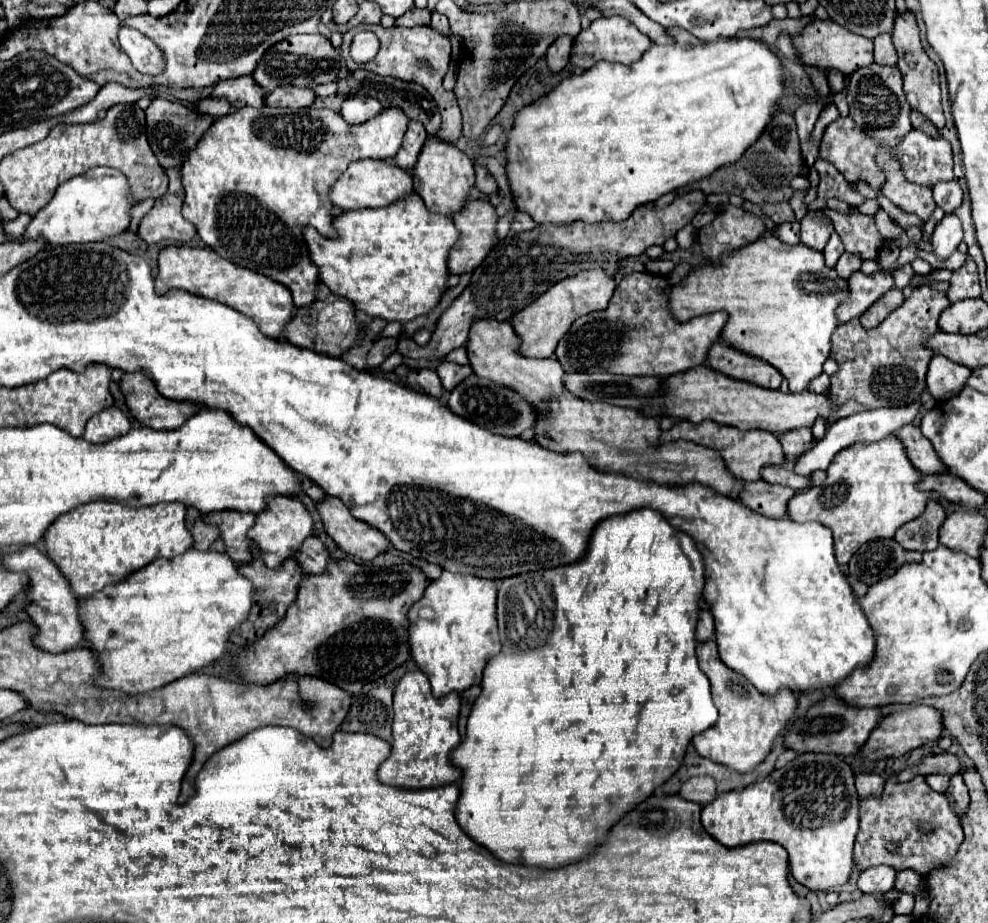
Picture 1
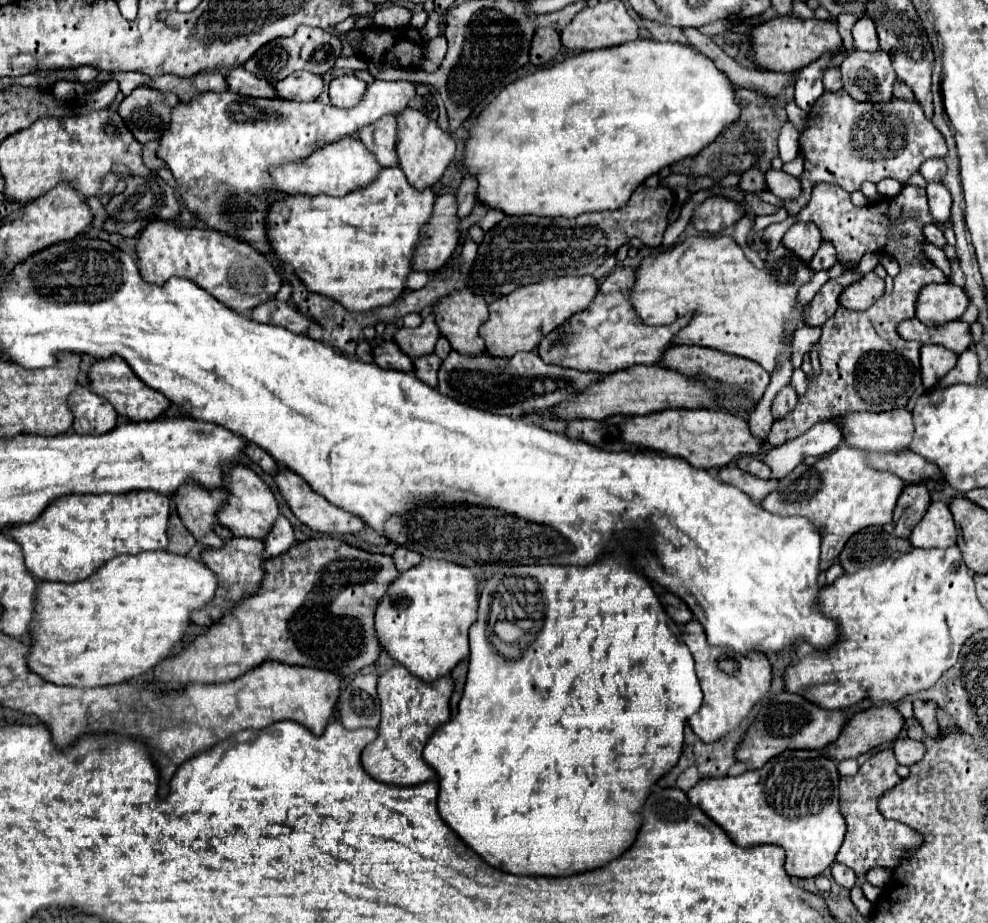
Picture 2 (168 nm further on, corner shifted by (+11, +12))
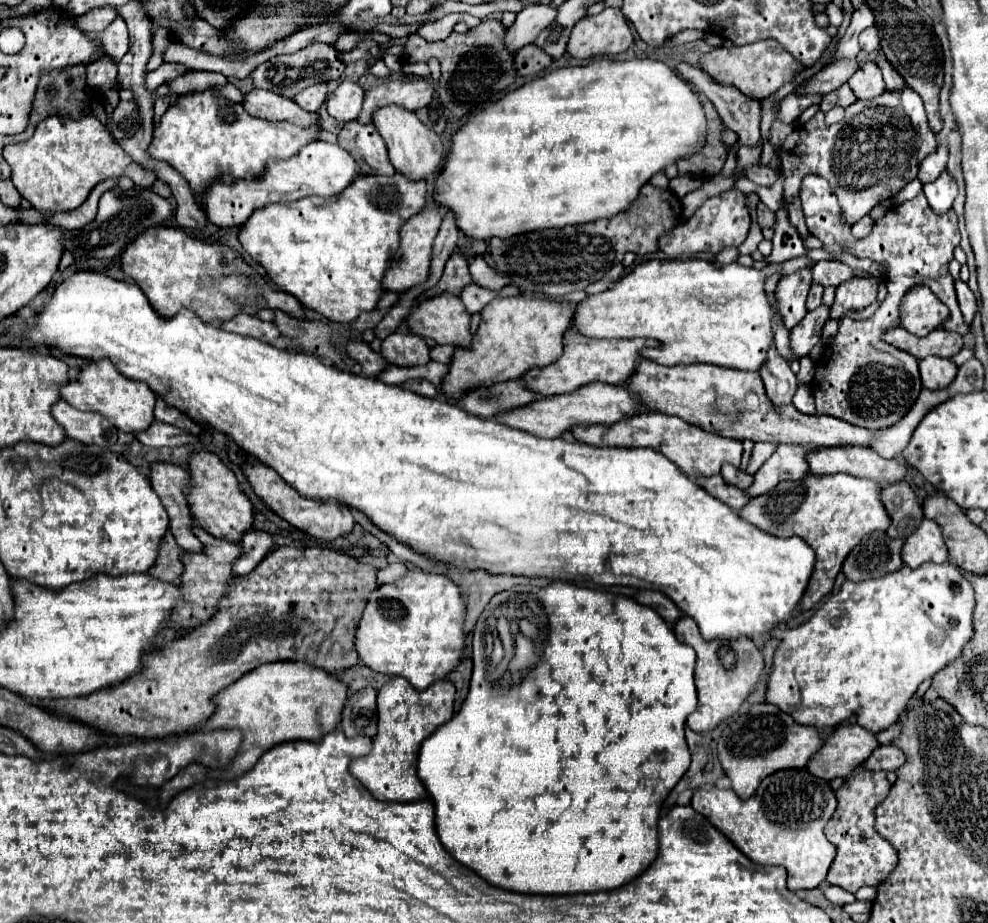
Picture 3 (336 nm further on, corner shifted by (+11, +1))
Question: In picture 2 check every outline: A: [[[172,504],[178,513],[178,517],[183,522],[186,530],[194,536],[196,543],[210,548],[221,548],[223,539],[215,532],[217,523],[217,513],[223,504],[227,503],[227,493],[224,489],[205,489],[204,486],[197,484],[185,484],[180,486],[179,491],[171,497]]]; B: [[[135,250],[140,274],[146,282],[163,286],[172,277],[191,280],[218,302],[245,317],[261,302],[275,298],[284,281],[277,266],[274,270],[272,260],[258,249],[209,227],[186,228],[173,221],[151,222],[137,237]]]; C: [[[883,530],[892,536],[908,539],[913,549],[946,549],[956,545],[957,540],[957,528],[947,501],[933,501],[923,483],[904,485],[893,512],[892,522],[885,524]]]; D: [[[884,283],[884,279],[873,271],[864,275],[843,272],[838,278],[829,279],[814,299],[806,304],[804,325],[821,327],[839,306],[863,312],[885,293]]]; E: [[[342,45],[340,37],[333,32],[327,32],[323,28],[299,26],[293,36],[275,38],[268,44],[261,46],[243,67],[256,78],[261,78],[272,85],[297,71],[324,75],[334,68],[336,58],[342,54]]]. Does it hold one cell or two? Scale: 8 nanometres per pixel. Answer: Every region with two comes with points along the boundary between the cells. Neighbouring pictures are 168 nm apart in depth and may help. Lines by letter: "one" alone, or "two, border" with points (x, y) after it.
A: one
B: one
C: two, border (932, 500), (923, 516), (909, 533), (908, 538)
D: two, border (863, 276), (853, 281), (839, 294), (839, 305)
E: one

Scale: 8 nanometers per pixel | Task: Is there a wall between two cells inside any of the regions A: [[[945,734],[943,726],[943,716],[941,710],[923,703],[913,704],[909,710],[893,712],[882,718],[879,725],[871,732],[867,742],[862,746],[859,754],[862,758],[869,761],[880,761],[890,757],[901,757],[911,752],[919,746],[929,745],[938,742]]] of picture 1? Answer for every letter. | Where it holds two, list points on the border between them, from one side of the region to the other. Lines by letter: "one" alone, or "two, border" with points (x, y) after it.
A: one

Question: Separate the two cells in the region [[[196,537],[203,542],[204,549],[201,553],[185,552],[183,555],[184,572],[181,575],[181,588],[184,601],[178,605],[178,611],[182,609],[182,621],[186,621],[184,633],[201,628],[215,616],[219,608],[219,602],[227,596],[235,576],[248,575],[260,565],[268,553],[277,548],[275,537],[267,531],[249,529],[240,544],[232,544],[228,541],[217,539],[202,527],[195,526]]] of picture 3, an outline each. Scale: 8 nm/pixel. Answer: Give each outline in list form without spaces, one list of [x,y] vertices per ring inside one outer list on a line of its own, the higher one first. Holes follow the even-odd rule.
[[[197,525],[194,532],[196,537],[200,538],[200,542],[203,542],[204,549],[201,553],[185,552],[183,555],[184,572],[181,575],[181,588],[184,601],[178,605],[178,611],[182,609],[182,621],[186,621],[184,633],[201,628],[215,616],[219,602],[227,596],[227,592],[235,582],[235,563],[243,556],[240,544],[217,539]]]
[[[249,529],[243,540],[240,541],[243,556],[235,563],[235,576],[248,575],[260,565],[268,553],[277,548],[275,537],[267,531]]]

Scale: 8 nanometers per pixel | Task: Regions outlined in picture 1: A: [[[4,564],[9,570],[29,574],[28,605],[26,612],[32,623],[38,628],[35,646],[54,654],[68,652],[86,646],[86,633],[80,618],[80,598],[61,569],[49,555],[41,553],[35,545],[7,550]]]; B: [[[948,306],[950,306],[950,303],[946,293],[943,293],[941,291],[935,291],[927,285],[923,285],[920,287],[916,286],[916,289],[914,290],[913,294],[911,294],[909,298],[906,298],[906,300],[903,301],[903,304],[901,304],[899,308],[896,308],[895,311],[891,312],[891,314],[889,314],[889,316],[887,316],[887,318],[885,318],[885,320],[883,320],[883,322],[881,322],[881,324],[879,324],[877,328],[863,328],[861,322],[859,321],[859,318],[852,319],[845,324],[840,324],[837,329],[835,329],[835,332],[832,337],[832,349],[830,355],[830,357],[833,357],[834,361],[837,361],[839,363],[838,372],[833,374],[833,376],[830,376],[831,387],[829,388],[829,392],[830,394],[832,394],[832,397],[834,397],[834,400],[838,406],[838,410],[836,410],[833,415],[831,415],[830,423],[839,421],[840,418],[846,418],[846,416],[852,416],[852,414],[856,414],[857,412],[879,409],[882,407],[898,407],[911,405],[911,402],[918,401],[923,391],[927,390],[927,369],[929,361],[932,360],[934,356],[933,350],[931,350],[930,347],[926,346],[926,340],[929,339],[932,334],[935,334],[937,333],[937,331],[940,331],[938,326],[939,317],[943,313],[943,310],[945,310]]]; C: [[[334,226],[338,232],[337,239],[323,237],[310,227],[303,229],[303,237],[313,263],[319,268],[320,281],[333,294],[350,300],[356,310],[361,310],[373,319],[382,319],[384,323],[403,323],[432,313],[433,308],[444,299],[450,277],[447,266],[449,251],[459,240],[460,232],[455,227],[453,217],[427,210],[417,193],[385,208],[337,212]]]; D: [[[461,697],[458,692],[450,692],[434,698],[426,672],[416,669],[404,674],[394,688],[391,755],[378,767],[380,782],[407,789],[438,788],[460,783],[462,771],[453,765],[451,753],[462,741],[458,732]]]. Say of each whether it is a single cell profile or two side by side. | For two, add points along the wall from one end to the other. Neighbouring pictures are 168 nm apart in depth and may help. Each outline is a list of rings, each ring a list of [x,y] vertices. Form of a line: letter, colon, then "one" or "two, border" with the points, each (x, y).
A: one
B: one
C: one
D: one

